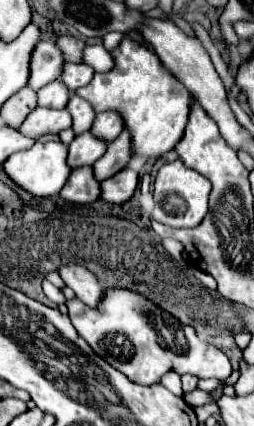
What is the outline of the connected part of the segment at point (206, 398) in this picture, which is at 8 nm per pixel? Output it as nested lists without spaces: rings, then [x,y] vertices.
[[[217,387],[216,389],[212,390],[211,392],[205,391],[192,391],[189,393],[184,393],[183,399],[187,404],[191,407],[198,407],[203,406],[212,402],[213,400],[218,400],[221,395],[223,394],[222,387]]]

